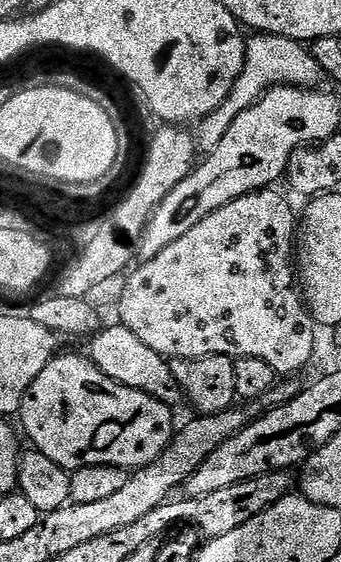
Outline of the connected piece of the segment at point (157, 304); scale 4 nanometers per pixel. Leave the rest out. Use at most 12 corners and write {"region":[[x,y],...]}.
{"region":[[248,192],[138,263],[119,323],[168,361],[308,366],[299,220]]}

